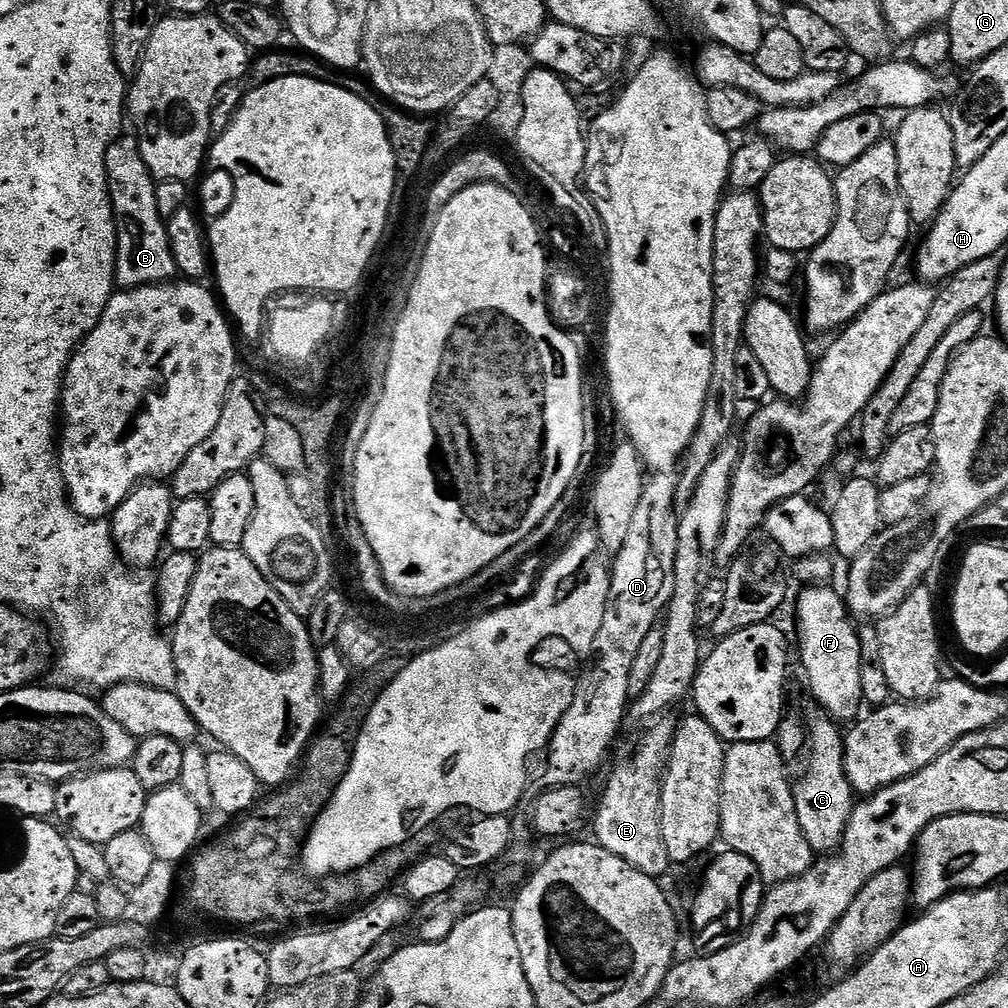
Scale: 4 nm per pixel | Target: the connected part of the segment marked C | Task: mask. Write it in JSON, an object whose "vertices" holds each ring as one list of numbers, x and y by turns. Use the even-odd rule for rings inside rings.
{"vertices":[[831,718,823,719,807,725,806,760,808,756,808,769,805,770,800,784,798,780,794,791,796,794,796,809,798,810,798,826,802,826,802,834,806,834,806,842,810,842,813,853,832,854,839,849,840,839,843,838,848,825,848,819,854,807,854,793,844,773,844,736,842,735,841,725]]}

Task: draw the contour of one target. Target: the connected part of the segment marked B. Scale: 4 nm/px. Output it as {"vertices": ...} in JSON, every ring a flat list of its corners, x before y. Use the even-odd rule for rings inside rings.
{"vertices":[[121,135,106,150,104,165,116,223,115,287,123,290,171,281,177,275,177,270,168,237,168,225,165,217,158,214,156,205,158,181,150,174,142,158,140,145,131,135]]}

